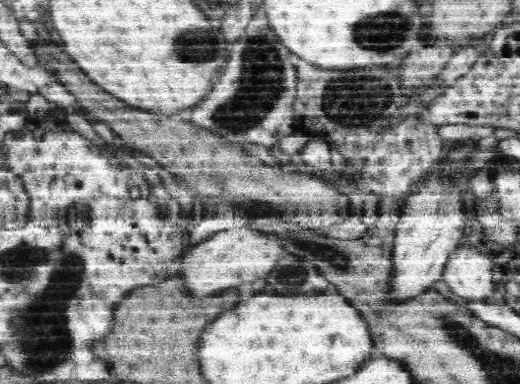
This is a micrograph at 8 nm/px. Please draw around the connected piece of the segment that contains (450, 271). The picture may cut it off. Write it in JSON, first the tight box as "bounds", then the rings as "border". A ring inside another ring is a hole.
{"bounds":[442,244,494,299],"border":[[[459,244],[444,265],[442,278],[464,299],[484,299],[492,291],[494,261],[482,247]]]}

